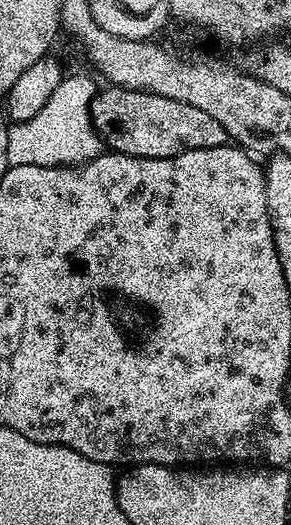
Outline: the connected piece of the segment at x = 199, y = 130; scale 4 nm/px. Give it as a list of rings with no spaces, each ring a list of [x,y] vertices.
[[[105,86],[92,98],[92,124],[100,134],[103,146],[118,155],[133,155],[143,159],[169,159],[183,151],[214,149],[229,142],[226,129],[193,105],[148,91],[129,91],[125,87]]]

